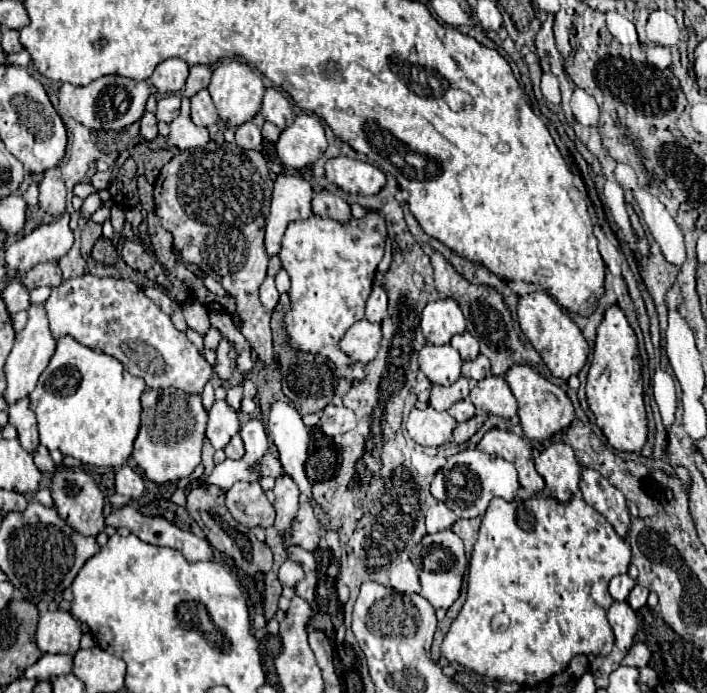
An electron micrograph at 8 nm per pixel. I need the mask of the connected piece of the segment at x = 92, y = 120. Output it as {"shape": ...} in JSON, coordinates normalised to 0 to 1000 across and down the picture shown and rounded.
{"shape":[[[151,108],[120,126],[86,123],[83,157],[126,186],[174,186],[199,172],[211,137],[214,126],[208,117],[185,117],[180,111]]]}

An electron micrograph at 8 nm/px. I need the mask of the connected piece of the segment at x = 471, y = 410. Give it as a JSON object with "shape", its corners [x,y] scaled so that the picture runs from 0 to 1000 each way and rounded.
{"shape":[[[655,576],[655,579],[646,579],[646,582],[641,582],[638,587],[635,587],[635,599],[644,605],[644,608],[661,608],[663,602],[669,602],[672,599],[672,587],[666,584],[666,579],[661,579],[661,576]]]}

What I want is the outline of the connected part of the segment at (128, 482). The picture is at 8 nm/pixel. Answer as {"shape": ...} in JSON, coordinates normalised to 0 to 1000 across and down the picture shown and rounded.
{"shape":[[[174,671],[163,683],[163,709],[168,714],[180,714],[188,720],[199,720],[205,714],[205,697],[197,683],[191,683],[182,671]]]}

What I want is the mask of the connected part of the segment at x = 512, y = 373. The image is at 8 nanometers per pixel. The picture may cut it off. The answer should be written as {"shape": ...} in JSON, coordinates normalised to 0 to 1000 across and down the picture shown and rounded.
{"shape":[[[723,527],[720,535],[714,538],[714,550],[720,553],[720,558],[731,576],[737,616],[748,633],[771,636],[810,608],[810,602],[813,602],[810,584],[808,584],[805,573],[799,570],[799,564],[791,561],[788,556],[782,556],[779,550],[774,550],[771,544],[765,544],[748,527]]]}

